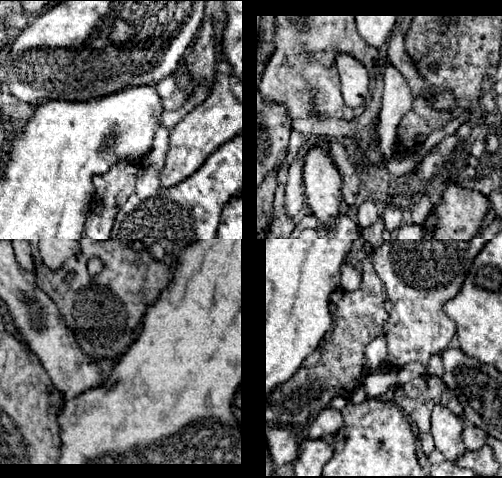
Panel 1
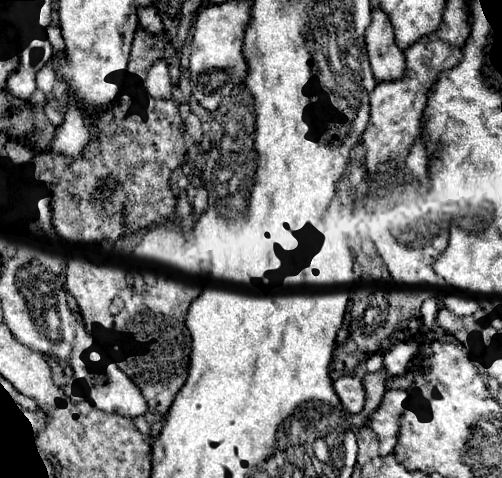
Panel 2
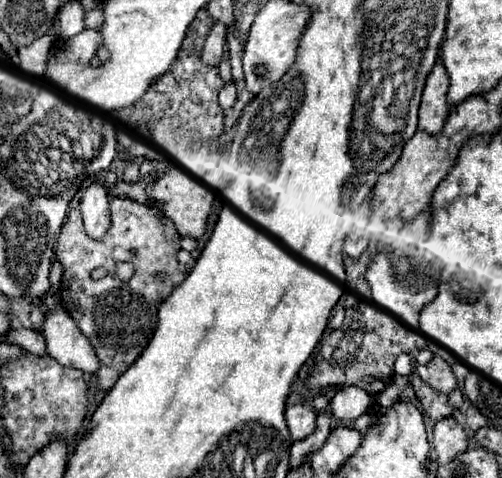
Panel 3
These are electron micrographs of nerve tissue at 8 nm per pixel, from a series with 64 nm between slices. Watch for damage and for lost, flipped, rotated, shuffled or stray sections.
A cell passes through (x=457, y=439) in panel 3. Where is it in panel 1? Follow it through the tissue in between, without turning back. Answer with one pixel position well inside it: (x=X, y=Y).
(x=447, y=429)

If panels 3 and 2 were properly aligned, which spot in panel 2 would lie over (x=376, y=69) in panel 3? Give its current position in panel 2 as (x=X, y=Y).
(x=318, y=45)

